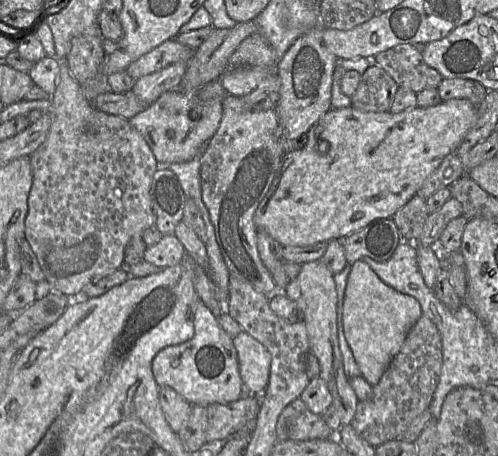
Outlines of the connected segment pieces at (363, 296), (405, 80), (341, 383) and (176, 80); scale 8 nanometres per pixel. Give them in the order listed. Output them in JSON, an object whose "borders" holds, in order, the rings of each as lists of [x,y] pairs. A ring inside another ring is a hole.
{"borders":[[[[362,260],[351,265],[343,302],[343,328],[346,340],[354,355],[362,377],[372,386],[376,385],[400,351],[410,329],[423,315],[419,301],[413,296],[400,293],[385,284]]],[[[399,44],[378,53],[372,63],[383,68],[400,86],[415,93],[437,89],[443,76],[427,65],[412,44]]],[[[322,260],[304,263],[299,275],[291,280],[284,290],[303,312],[310,350],[316,356],[320,366],[320,377],[326,382],[332,396],[332,404],[336,407],[341,423],[351,424],[359,399],[349,383],[344,369],[340,351],[337,328],[337,291],[334,274],[324,265]]],[[[178,62],[155,73],[135,80],[132,92],[143,102],[153,103],[163,93],[179,88],[187,70],[187,63]]]]}

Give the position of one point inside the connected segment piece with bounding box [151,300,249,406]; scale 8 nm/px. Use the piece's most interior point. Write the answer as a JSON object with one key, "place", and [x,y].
{"place":[204,370]}

